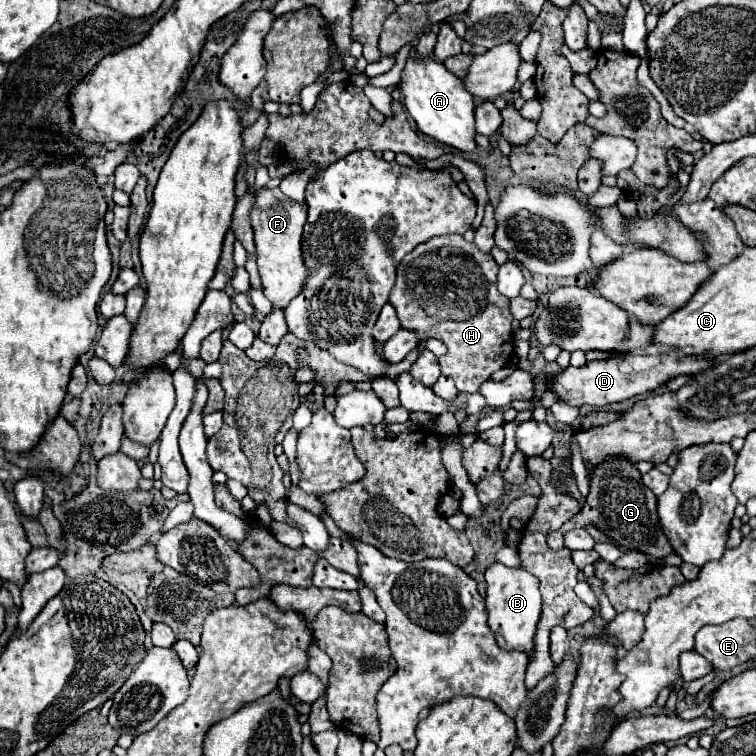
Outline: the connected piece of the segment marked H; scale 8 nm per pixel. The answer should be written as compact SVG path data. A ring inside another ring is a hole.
M462 235L434 237L418 247L414 247L398 265L396 285L390 291L388 303L396 309L398 319L404 329L416 333L418 341L426 337L438 339L446 345L446 355L440 357L442 375L454 379L456 387L466 393L474 393L482 381L488 381L490 375L510 363L514 355L514 337L512 337L512 313L510 301L502 297L496 289L498 265L492 255L486 255L476 249L474 243L466 243Z

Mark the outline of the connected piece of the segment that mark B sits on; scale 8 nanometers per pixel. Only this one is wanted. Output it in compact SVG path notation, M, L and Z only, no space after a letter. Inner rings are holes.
M492 563L486 569L486 611L488 625L498 639L498 647L506 651L522 651L534 657L534 633L540 619L540 591L538 579L524 569L510 569L500 563Z

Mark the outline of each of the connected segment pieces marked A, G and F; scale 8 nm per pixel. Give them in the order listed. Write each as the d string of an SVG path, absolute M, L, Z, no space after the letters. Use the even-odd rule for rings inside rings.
M408 57L400 77L400 91L408 115L416 121L424 135L464 153L472 153L476 149L474 97L462 87L462 81L454 73L446 71L444 63L430 57Z
M612 459L606 463L600 463L592 477L590 477L590 495L586 497L586 507L568 523L564 523L558 531L550 533L548 543L552 549L560 549L564 541L564 533L570 529L580 529L588 523L596 525L602 533L618 541L624 549L636 549L640 553L650 553L654 557L666 557L672 553L672 547L662 533L662 527L658 525L656 515L656 495L642 485L640 471L634 463L624 459Z
M262 187L256 189L254 193L254 207L250 211L250 225L254 229L254 243L256 243L256 253L258 253L258 271L262 277L262 287L264 295L272 301L274 309L284 309L300 291L302 283L306 279L306 267L302 263L302 227L306 223L306 205L288 199L280 187Z

